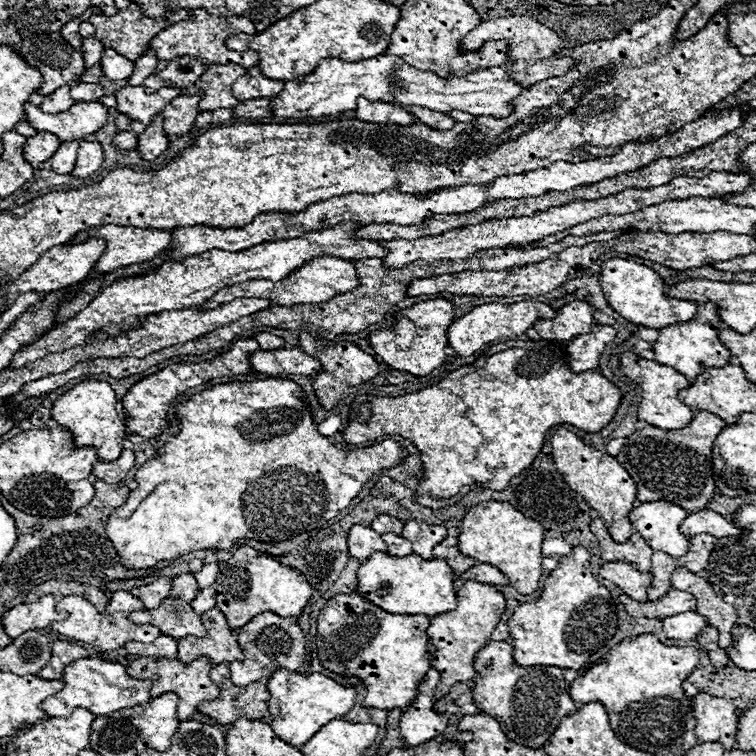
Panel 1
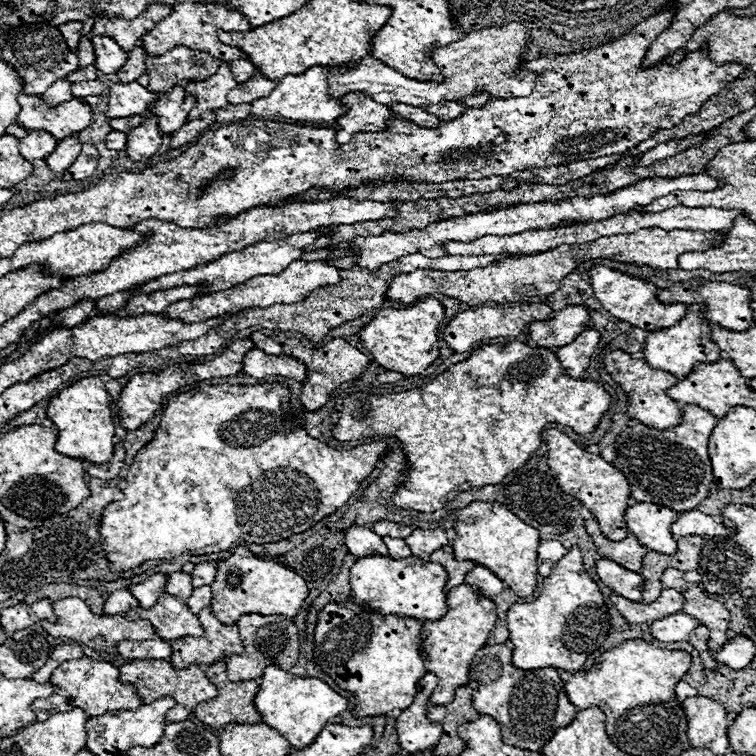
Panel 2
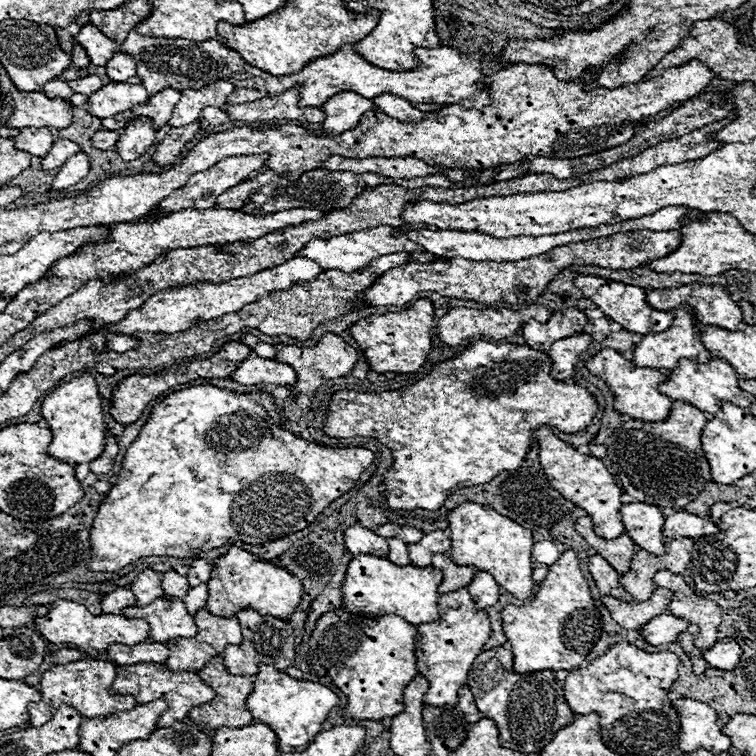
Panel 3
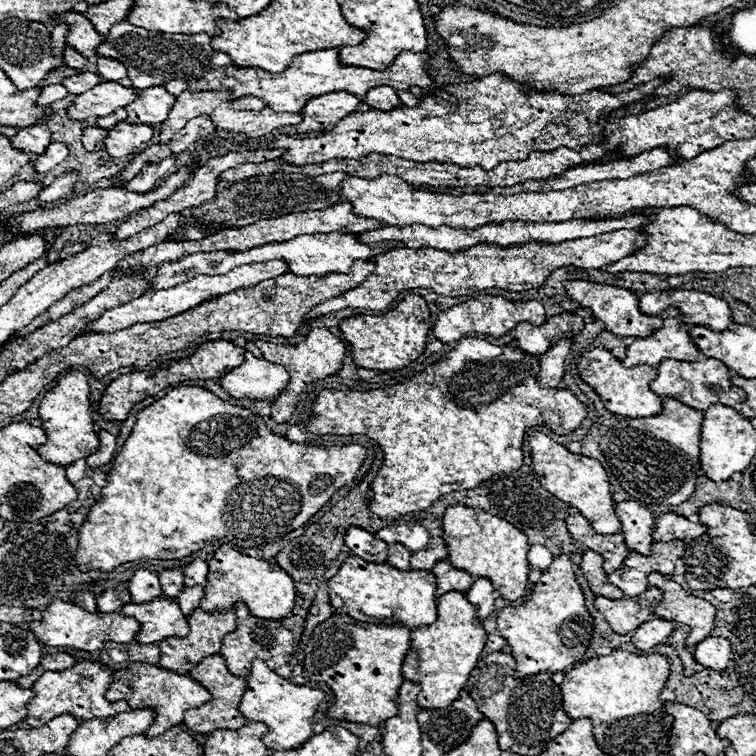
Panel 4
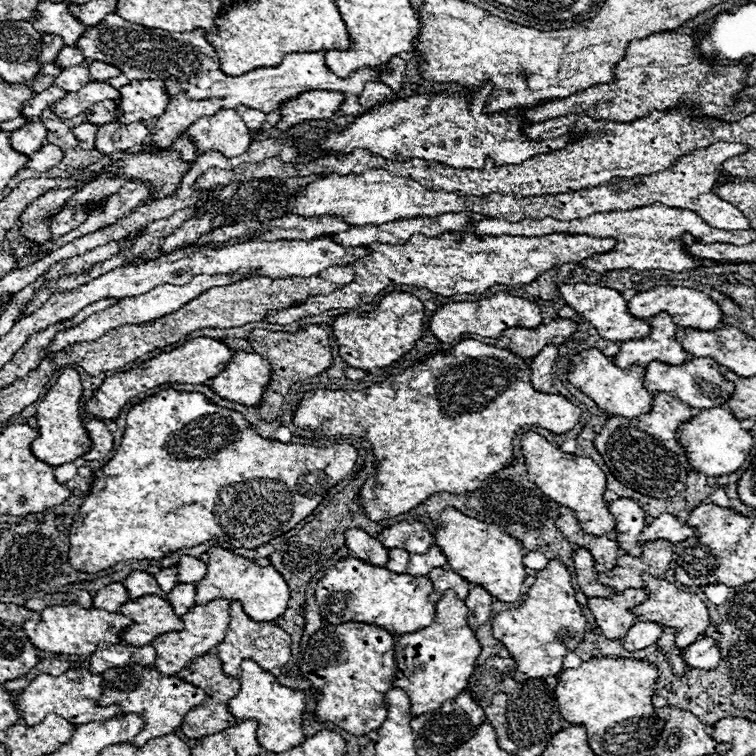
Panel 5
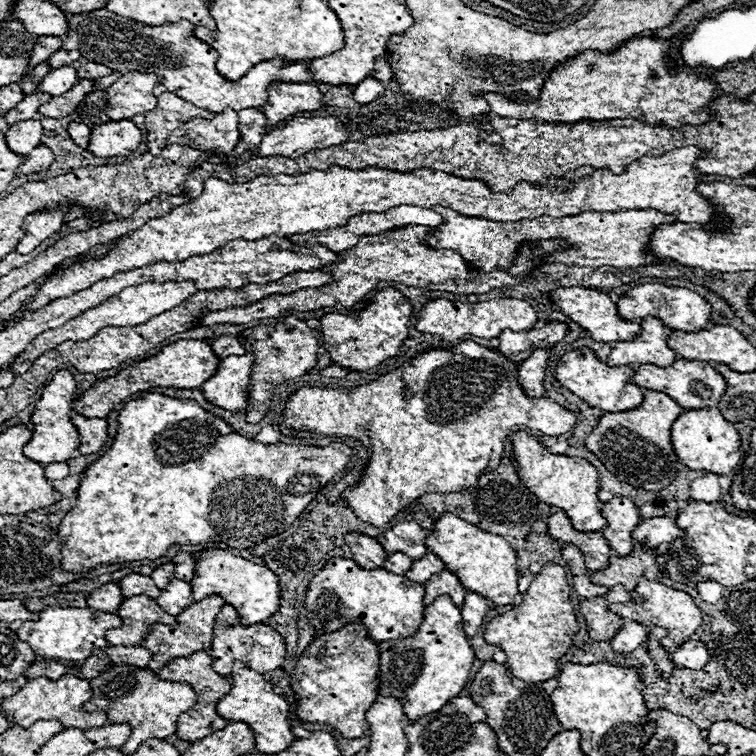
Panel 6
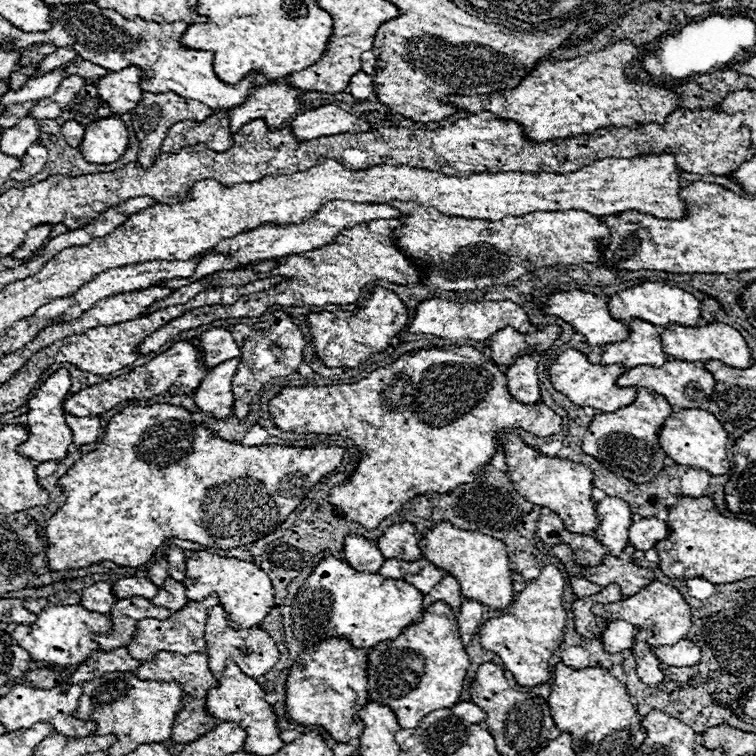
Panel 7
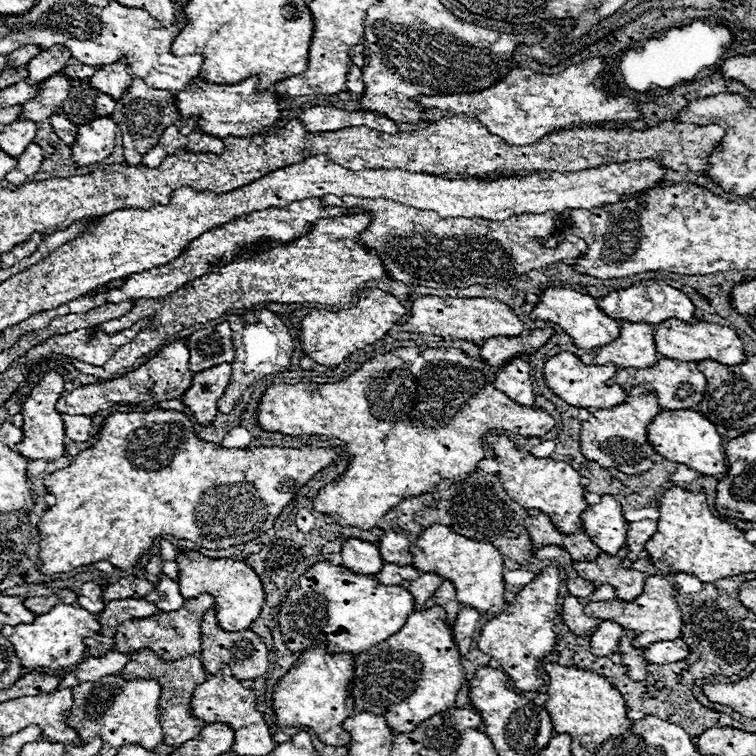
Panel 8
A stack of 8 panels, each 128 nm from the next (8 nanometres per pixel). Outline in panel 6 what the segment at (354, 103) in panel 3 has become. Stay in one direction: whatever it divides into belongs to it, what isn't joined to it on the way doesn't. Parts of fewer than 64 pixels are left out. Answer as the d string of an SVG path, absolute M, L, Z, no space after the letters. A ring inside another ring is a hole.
M276 82L268 88L268 102L258 110L264 112L268 124L278 124L292 114L312 112L322 106L322 94L314 84Z

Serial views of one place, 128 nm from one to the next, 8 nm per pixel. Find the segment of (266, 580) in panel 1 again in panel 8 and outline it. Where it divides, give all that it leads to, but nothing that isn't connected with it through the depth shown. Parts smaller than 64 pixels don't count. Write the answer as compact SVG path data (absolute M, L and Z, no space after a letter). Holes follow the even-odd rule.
M196 550L180 552L176 562L180 568L180 576L178 576L180 594L186 600L196 598L200 594L212 594L216 600L216 604L214 604L216 620L222 630L226 630L226 632L246 630L262 612L262 606L264 606L262 582L256 576L256 572L250 566L246 566L244 562L236 562L230 558L208 558Z

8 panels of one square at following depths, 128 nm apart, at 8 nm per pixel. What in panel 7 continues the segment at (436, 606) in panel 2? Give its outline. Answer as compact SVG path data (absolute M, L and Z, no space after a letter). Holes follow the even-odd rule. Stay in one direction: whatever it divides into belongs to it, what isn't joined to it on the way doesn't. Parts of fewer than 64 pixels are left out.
M328 556L318 562L290 606L294 638L308 640L312 644L326 638L346 638L356 648L368 650L382 640L400 636L410 622L420 620L424 610L422 598L424 594L412 584L388 580L378 574L358 572L346 562Z

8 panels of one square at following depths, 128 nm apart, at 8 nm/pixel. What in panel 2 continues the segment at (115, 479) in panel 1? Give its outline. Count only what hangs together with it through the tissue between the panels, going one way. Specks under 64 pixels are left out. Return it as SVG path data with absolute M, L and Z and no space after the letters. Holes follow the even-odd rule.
M114 444L114 456L112 456L112 460L108 460L104 464L90 464L88 474L94 476L94 478L100 478L100 480L116 478L118 472L120 472L120 468L124 466L124 458L126 458L126 454L124 454L122 444Z

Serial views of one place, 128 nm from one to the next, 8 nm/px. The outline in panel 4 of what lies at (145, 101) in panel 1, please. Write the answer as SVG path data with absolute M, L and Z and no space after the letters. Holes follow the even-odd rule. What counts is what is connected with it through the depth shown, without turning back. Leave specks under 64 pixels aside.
M100 82L94 88L86 90L84 94L76 96L74 102L66 108L66 114L72 116L72 120L88 120L98 116L108 116L116 108L122 108L130 104L136 98L134 88L124 88L118 82Z

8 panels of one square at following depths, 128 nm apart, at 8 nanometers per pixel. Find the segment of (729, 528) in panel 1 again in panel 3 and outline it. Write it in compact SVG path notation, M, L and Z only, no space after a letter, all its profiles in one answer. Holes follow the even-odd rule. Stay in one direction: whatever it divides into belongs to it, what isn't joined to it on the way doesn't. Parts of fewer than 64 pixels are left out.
M674 512L670 516L664 518L664 528L662 528L662 534L664 538L672 540L672 538L698 538L698 536L710 536L710 534L716 534L720 532L716 528L716 524L712 524L710 516L696 516L696 514L690 514L690 512Z

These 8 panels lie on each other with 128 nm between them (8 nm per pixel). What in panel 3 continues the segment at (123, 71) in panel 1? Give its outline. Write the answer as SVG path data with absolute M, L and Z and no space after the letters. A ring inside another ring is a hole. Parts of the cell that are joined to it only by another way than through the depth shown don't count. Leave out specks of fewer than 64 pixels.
M84 24L76 36L76 42L80 42L82 48L86 48L88 58L96 66L106 66L106 62L116 54L116 42L104 36L96 26Z

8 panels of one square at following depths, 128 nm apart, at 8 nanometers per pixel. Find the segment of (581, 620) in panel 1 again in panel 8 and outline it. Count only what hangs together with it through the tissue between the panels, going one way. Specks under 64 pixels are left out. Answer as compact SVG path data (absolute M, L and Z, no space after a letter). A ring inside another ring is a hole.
M548 566L526 584L516 598L492 620L488 620L478 636L478 650L488 654L500 664L500 668L512 678L514 686L522 692L536 692L544 686L544 678L538 672L540 658L548 656L556 644L554 618L558 616L558 568Z

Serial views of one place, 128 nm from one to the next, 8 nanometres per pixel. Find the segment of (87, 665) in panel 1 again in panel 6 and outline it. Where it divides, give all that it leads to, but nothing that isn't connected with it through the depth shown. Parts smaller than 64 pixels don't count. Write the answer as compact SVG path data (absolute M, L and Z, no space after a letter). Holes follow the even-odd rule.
M66 674L60 680L48 680L48 678L32 678L28 680L14 696L2 700L4 714L16 724L28 728L36 720L60 720L64 728L98 728L106 724L106 712L86 712L82 710L82 704L90 700L90 682L84 678L78 678L74 674Z

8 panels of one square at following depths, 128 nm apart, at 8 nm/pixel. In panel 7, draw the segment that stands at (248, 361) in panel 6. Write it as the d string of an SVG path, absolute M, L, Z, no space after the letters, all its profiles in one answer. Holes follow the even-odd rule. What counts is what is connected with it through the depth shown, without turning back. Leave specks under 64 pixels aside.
M226 360L224 364L210 368L208 376L204 376L200 382L200 388L192 392L194 404L216 420L224 420L232 414L232 376L238 368L238 362L240 360Z

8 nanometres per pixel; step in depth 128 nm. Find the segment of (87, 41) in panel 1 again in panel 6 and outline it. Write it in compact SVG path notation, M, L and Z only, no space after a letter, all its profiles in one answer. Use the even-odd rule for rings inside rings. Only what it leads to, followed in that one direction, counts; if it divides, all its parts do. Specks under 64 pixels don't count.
M58 50L48 58L50 68L60 68L60 66L70 66L72 62L80 60L80 52L68 52L68 50Z

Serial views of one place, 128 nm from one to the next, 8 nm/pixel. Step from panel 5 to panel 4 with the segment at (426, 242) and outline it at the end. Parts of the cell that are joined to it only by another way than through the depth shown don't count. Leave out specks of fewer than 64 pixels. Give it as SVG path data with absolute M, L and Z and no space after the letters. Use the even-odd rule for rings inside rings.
M614 230L614 232L606 232L600 236L592 236L592 238L578 238L578 240L564 240L558 244L548 244L548 242L528 242L516 248L496 248L492 244L478 244L476 248L468 248L468 252L440 252L434 248L392 248L392 252L380 254L372 260L376 260L376 270L366 276L366 280L352 288L350 292L344 292L324 304L318 304L312 312L308 312L308 318L318 318L320 314L328 314L328 312L336 312L336 310L344 310L344 308L366 308L366 310L384 310L388 308L394 300L398 300L406 290L410 288L426 288L432 290L440 296L472 296L474 292L486 290L486 288L502 288L502 290L510 290L510 292L520 292L520 290L530 290L530 288L540 288L544 284L544 280L548 278L548 274L556 268L562 266L576 266L576 268L602 268L606 264L612 264L624 256L630 256L636 248L644 246L644 234L640 234L638 230Z

